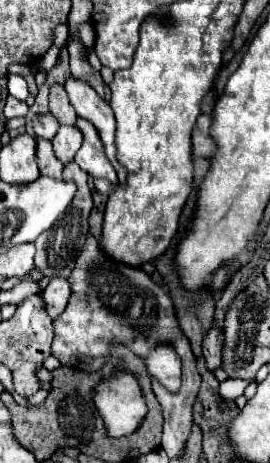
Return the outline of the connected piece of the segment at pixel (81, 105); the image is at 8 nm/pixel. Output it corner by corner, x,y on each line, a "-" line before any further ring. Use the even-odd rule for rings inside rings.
72,75
64,81
64,89
66,89
68,99
70,99
72,107
76,109
78,117
88,119
90,123
96,125
96,129
100,133
100,139
102,139
102,143
106,147
106,155
112,161
112,165
116,167
120,183
124,183
126,171
120,167
120,163
114,157
114,153
116,153
116,147
114,147
116,121
114,121
114,113
112,113
110,105
102,97
98,97
96,91
88,83
76,81
76,77
72,77

